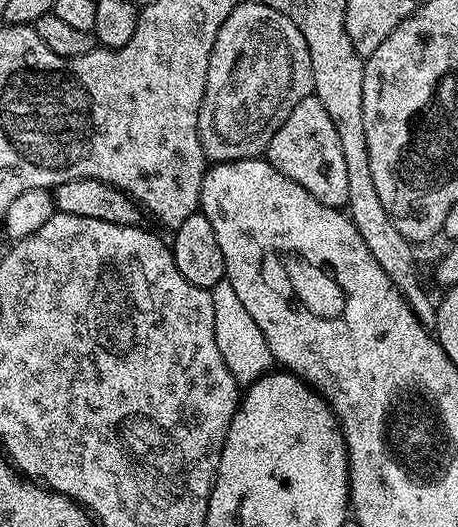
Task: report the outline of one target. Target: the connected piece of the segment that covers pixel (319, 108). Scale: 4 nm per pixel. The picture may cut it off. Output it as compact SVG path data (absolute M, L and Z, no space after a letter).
M312 93L288 113L284 125L272 133L272 141L268 141L264 158L284 177L292 177L296 185L304 185L316 201L329 207L339 209L346 207L348 201L348 168L344 161L344 152L340 149L340 136L336 133L336 125L332 125L332 117L328 117L324 105Z

